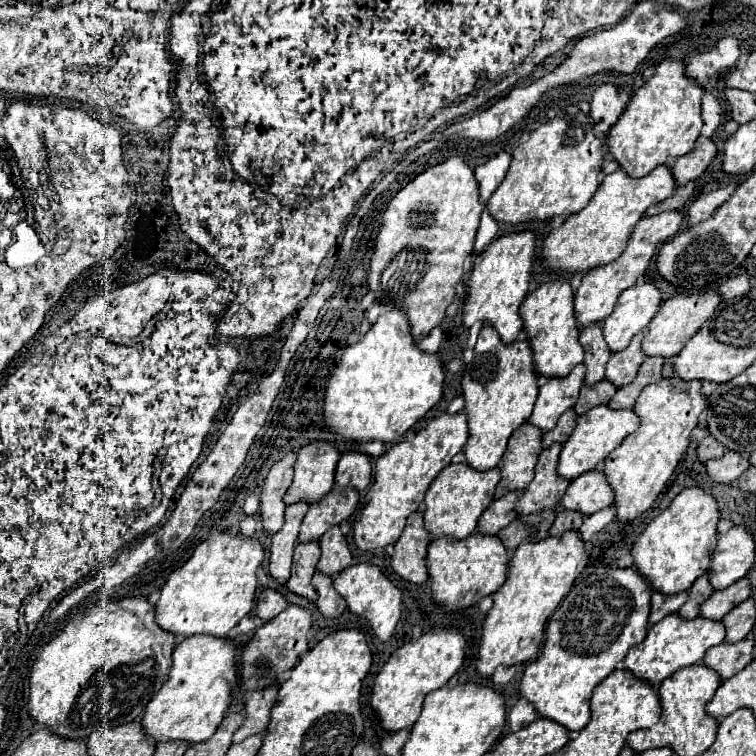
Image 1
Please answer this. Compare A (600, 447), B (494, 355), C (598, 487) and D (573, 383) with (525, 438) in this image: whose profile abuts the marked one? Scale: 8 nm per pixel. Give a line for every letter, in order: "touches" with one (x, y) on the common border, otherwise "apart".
A: apart
B: touches (507, 443)
C: apart
D: touches (534, 427)

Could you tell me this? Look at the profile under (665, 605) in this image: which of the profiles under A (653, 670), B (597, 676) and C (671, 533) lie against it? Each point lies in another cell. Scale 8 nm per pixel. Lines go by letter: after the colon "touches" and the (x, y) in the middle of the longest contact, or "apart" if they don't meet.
A: touches (662, 618)
B: touches (649, 609)
C: touches (668, 595)

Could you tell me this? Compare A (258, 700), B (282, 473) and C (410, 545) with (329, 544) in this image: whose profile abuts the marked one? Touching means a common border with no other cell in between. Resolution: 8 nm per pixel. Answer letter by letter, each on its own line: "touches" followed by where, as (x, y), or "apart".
A: apart
B: apart
C: apart

